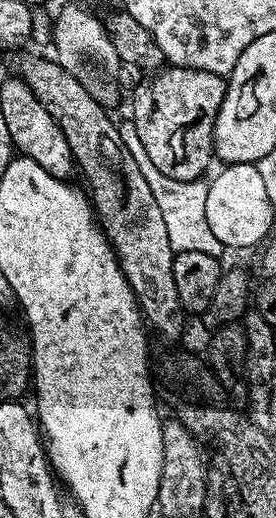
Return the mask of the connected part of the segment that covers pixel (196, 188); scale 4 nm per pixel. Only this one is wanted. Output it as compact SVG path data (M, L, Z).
M126 117L126 120L121 120L118 123L118 132L120 141L124 141L124 149L128 149L128 153L132 153L132 158L136 160L136 165L140 165L140 173L144 173L144 181L148 181L148 186L152 189L156 202L160 204L160 213L164 216L164 225L168 229L168 241L172 241L172 249L175 253L191 251L192 253L221 256L224 251L222 242L217 239L216 233L212 233L206 216L209 182L205 178L176 181L164 173L160 173L160 169L156 169L154 162L148 158L133 118Z

